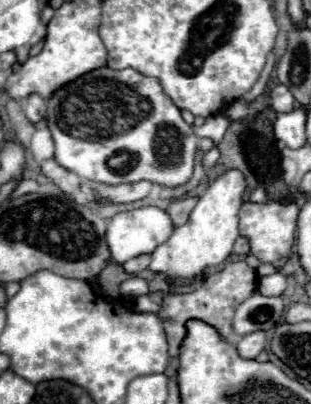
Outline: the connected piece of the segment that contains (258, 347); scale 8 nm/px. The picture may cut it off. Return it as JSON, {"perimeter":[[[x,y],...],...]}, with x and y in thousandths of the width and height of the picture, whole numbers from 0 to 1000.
{"perimeter":[[[852,822],[794,827],[762,851],[762,871],[775,886],[826,886],[846,861],[852,861]]]}

